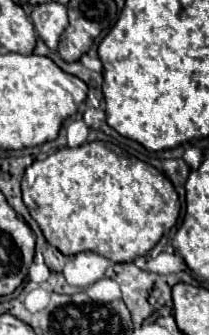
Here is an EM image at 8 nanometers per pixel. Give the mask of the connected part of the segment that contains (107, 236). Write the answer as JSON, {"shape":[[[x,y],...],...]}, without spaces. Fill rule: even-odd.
{"shape":[[[93,141],[75,149],[63,147],[47,159],[35,161],[25,169],[21,191],[31,217],[39,223],[49,245],[57,247],[63,255],[95,251],[115,263],[147,255],[163,237],[165,229],[175,225],[181,211],[177,191],[163,173],[149,163],[129,157],[121,147],[107,141]]]}

